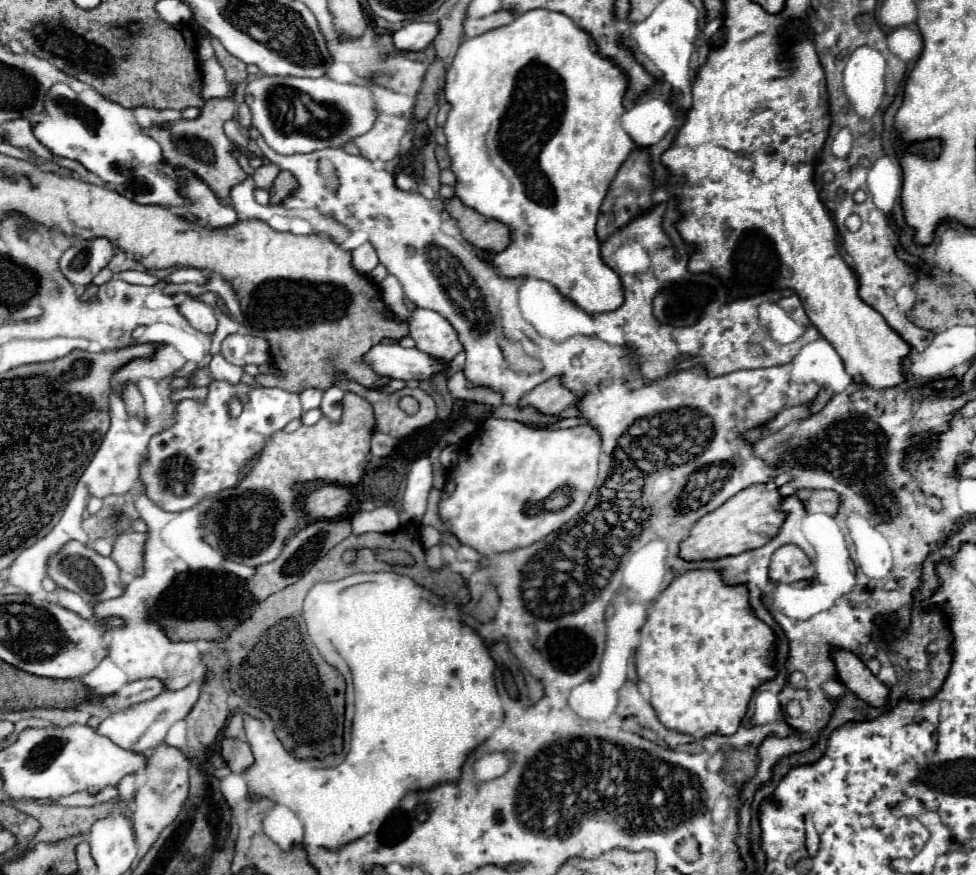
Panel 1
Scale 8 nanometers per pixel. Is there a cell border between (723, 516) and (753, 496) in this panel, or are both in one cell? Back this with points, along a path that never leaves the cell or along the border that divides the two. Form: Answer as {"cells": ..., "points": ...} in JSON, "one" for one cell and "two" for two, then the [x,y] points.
{"cells":"one","points":[[738,507]]}

